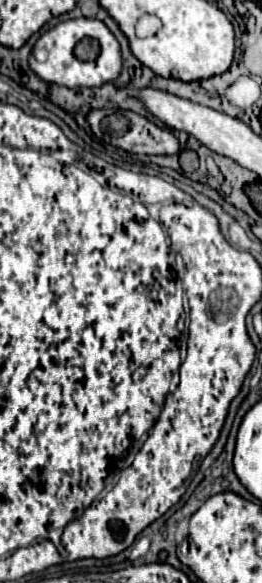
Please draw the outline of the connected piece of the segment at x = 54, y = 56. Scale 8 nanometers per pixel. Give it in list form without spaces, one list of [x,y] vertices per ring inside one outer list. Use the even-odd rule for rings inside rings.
[[[77,18],[77,20],[65,20],[61,24],[57,24],[53,30],[45,32],[35,48],[43,48],[47,50],[47,58],[43,62],[39,62],[35,56],[29,58],[29,66],[31,70],[45,82],[53,82],[59,86],[67,86],[67,88],[97,88],[103,86],[107,82],[113,82],[119,78],[121,68],[123,68],[123,58],[121,58],[121,46],[117,42],[117,38],[111,34],[111,30],[97,18]],[[81,38],[97,38],[101,44],[101,54],[95,62],[81,62],[75,58],[75,44]]]

